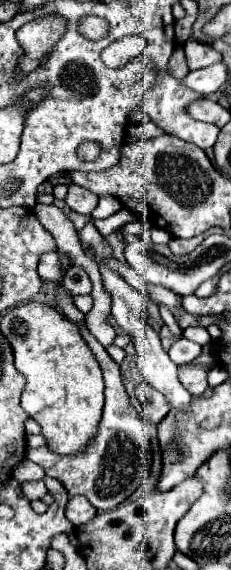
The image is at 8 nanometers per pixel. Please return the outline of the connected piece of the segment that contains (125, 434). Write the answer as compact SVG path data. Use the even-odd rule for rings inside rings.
M76 324L76 326L80 330L82 338L86 340L88 348L96 356L96 360L102 368L104 384L106 384L106 404L104 404L104 414L102 414L98 436L92 438L92 442L88 444L88 450L84 450L84 454L78 454L72 458L52 454L48 450L48 446L28 450L26 458L36 462L38 466L42 466L46 476L60 480L70 496L78 496L78 494L86 496L88 502L98 512L104 512L104 510L112 510L120 502L124 502L146 480L150 462L152 462L150 432L144 426L144 422L140 420L138 412L130 406L128 394L120 380L118 364L112 360L112 356L106 352L106 348L88 332L88 328L84 324Z

